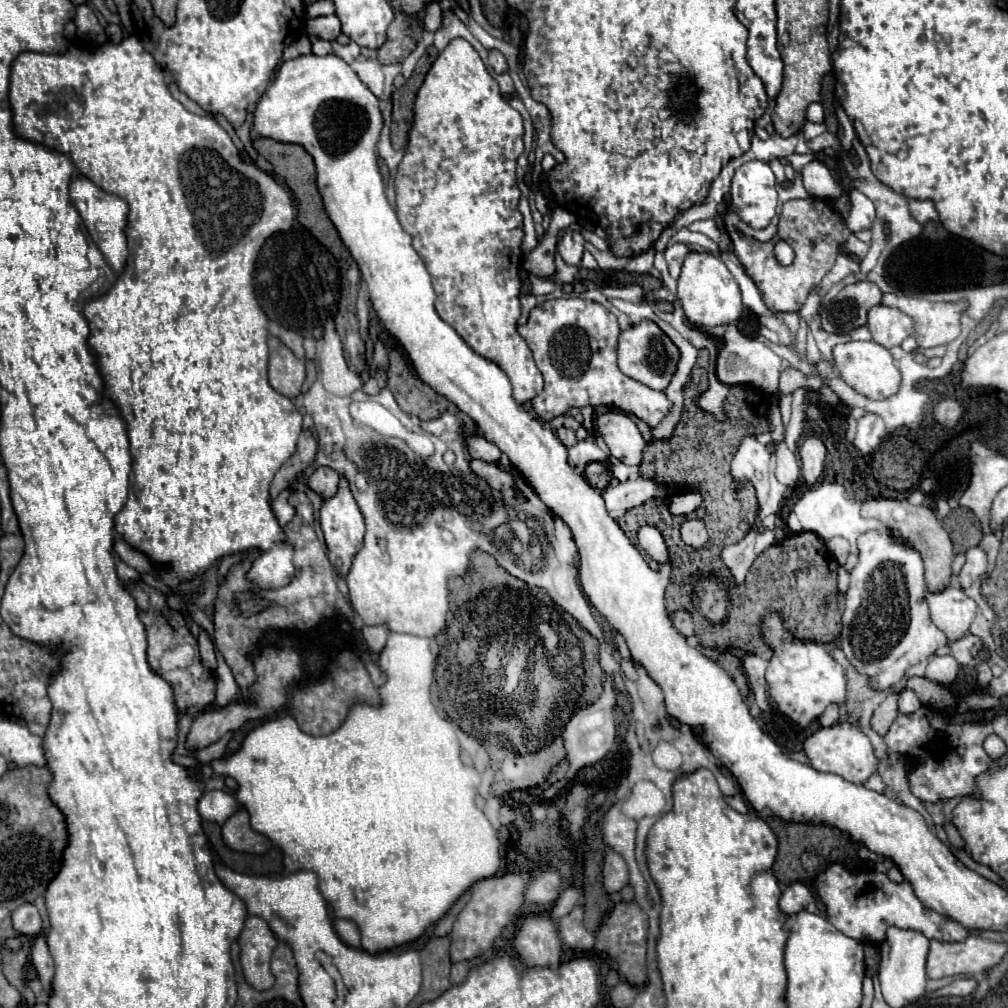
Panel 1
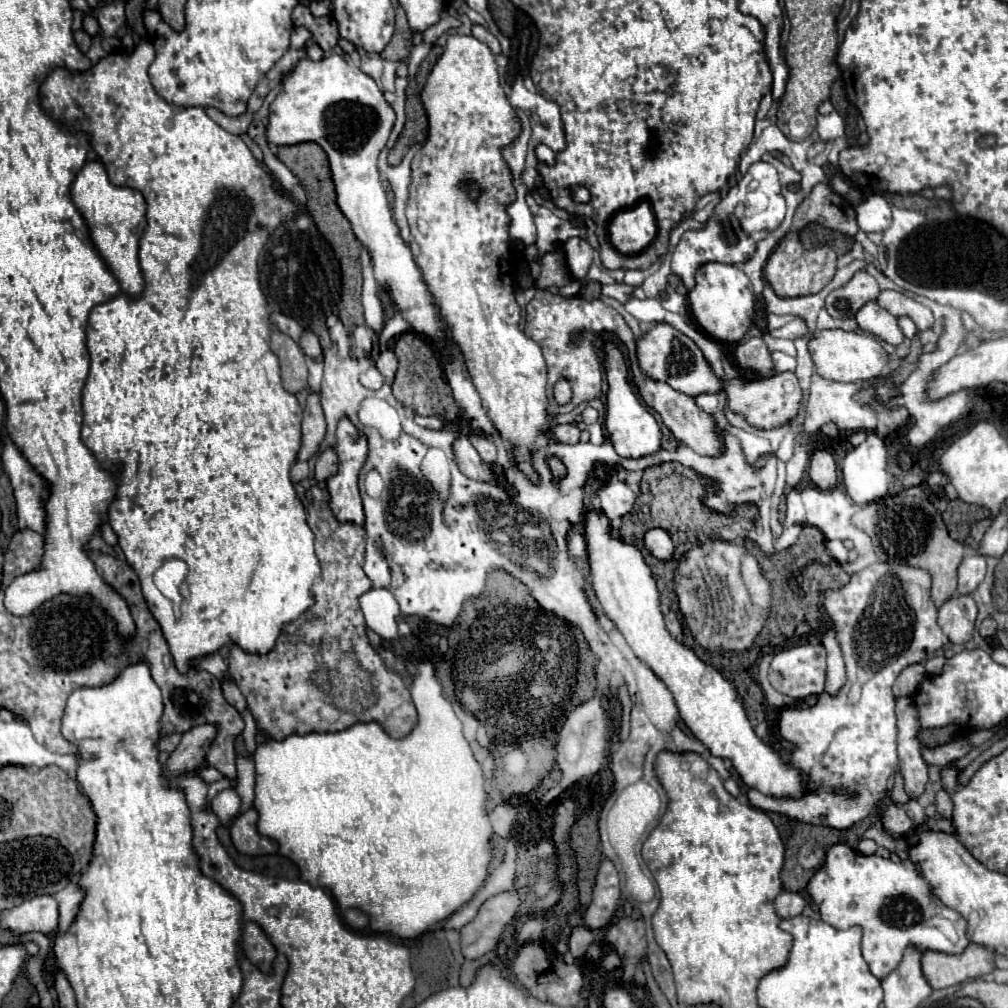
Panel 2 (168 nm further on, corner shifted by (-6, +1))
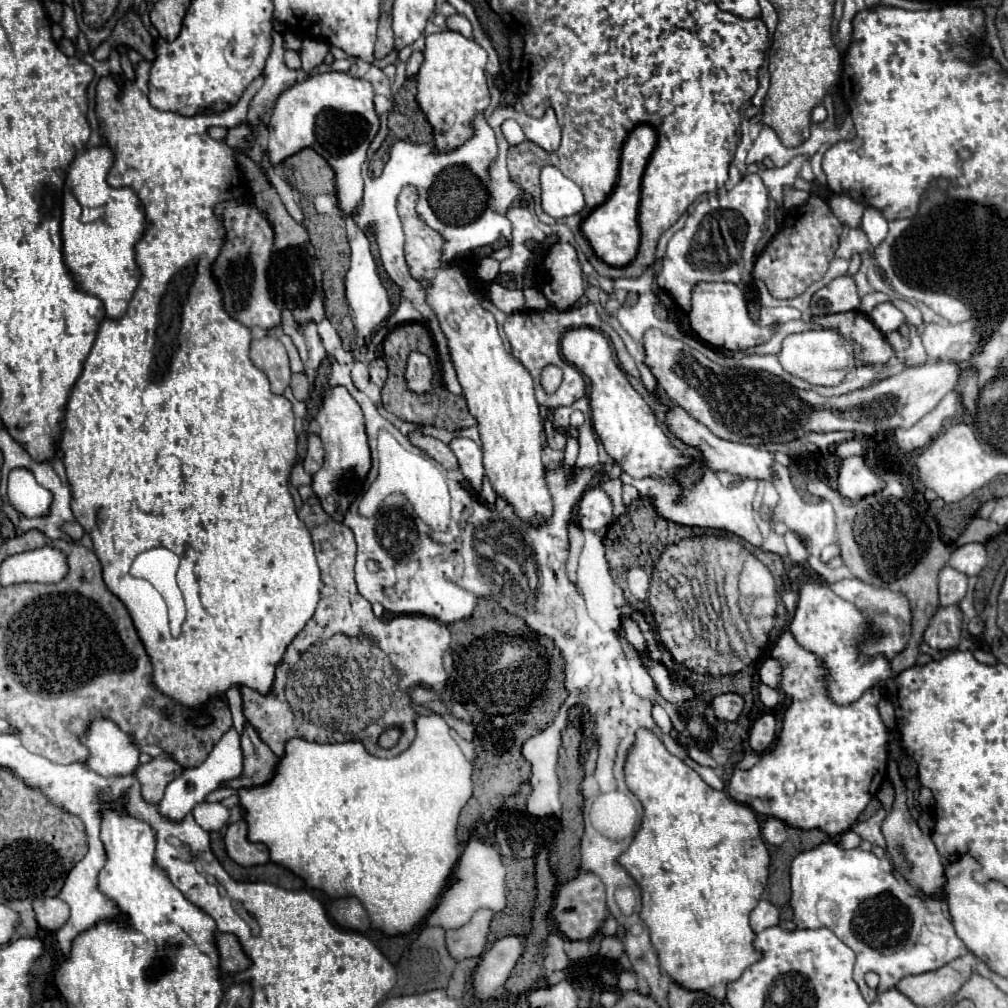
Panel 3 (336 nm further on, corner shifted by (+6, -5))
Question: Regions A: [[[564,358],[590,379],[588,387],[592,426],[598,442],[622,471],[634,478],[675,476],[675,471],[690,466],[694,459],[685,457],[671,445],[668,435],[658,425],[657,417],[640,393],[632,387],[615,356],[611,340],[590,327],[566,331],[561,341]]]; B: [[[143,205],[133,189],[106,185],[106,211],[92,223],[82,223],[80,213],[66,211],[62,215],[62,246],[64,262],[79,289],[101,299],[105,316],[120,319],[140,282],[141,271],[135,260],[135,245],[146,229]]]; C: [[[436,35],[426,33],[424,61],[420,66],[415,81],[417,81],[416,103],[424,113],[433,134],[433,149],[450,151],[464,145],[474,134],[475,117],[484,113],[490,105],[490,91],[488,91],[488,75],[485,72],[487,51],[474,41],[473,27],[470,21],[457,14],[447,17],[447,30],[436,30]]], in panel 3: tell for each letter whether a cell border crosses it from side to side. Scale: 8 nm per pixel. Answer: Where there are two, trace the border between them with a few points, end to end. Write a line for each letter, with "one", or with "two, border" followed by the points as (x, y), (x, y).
A: one
B: one
C: two, border (447, 30), (456, 30), (472, 40)

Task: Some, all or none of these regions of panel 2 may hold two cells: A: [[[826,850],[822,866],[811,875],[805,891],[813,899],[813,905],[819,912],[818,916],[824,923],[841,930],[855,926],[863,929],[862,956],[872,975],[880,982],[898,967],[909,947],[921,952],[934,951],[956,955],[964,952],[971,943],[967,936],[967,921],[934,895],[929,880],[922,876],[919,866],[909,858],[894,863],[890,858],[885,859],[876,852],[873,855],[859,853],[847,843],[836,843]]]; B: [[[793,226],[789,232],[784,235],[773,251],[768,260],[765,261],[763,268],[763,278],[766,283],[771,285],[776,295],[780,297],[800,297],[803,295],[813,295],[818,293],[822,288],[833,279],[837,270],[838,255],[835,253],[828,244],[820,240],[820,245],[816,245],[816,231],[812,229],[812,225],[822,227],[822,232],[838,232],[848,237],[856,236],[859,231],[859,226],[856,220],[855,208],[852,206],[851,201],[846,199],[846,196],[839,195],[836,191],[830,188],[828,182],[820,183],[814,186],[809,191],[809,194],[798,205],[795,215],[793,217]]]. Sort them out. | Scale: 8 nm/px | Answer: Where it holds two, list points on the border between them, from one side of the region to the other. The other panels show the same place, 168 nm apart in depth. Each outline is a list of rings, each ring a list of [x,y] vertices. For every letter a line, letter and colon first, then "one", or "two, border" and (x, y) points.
A: one
B: one

